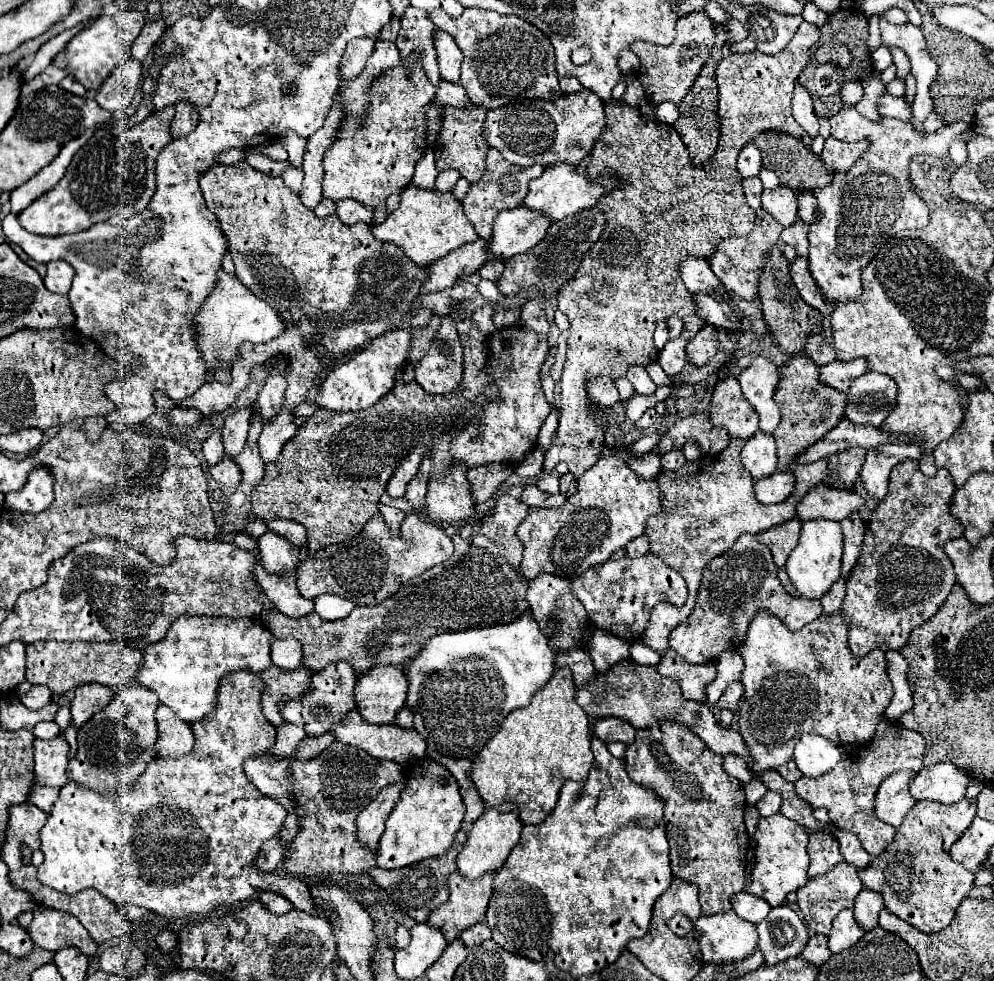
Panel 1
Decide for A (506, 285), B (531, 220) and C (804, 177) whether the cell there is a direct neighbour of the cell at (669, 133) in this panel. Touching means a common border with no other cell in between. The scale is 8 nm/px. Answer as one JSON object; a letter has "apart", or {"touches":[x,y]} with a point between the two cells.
{"A":{"touches":[588,248]},"B":"apart","C":{"touches":[786,133]}}

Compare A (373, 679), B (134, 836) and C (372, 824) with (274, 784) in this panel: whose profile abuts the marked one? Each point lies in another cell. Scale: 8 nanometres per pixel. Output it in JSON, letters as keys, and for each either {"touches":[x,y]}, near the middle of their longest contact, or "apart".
{"A":"apart","B":{"touches":[254,785]},"C":"apart"}

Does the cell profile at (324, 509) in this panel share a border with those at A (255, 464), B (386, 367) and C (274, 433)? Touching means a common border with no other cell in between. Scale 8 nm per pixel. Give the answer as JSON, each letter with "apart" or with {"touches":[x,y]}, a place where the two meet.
{"A":{"touches":[262,476]},"B":{"touches":[357,409]},"C":{"touches":[282,447]}}

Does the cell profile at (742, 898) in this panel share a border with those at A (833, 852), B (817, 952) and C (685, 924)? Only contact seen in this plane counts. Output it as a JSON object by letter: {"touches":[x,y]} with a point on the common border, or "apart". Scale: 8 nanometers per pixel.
{"A":"apart","B":"apart","C":{"touches":[742,918]}}

